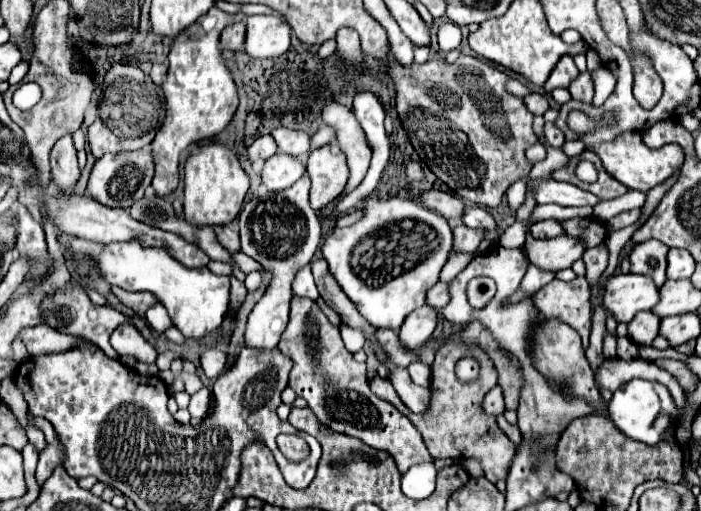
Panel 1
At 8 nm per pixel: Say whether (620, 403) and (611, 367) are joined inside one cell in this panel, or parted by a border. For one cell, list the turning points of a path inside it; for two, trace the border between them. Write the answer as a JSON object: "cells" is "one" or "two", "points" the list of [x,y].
{"cells":"two","points":[[614,393],[615,390],[618,390],[631,380],[650,380],[660,382],[668,387],[669,392],[673,395],[675,404]]}

